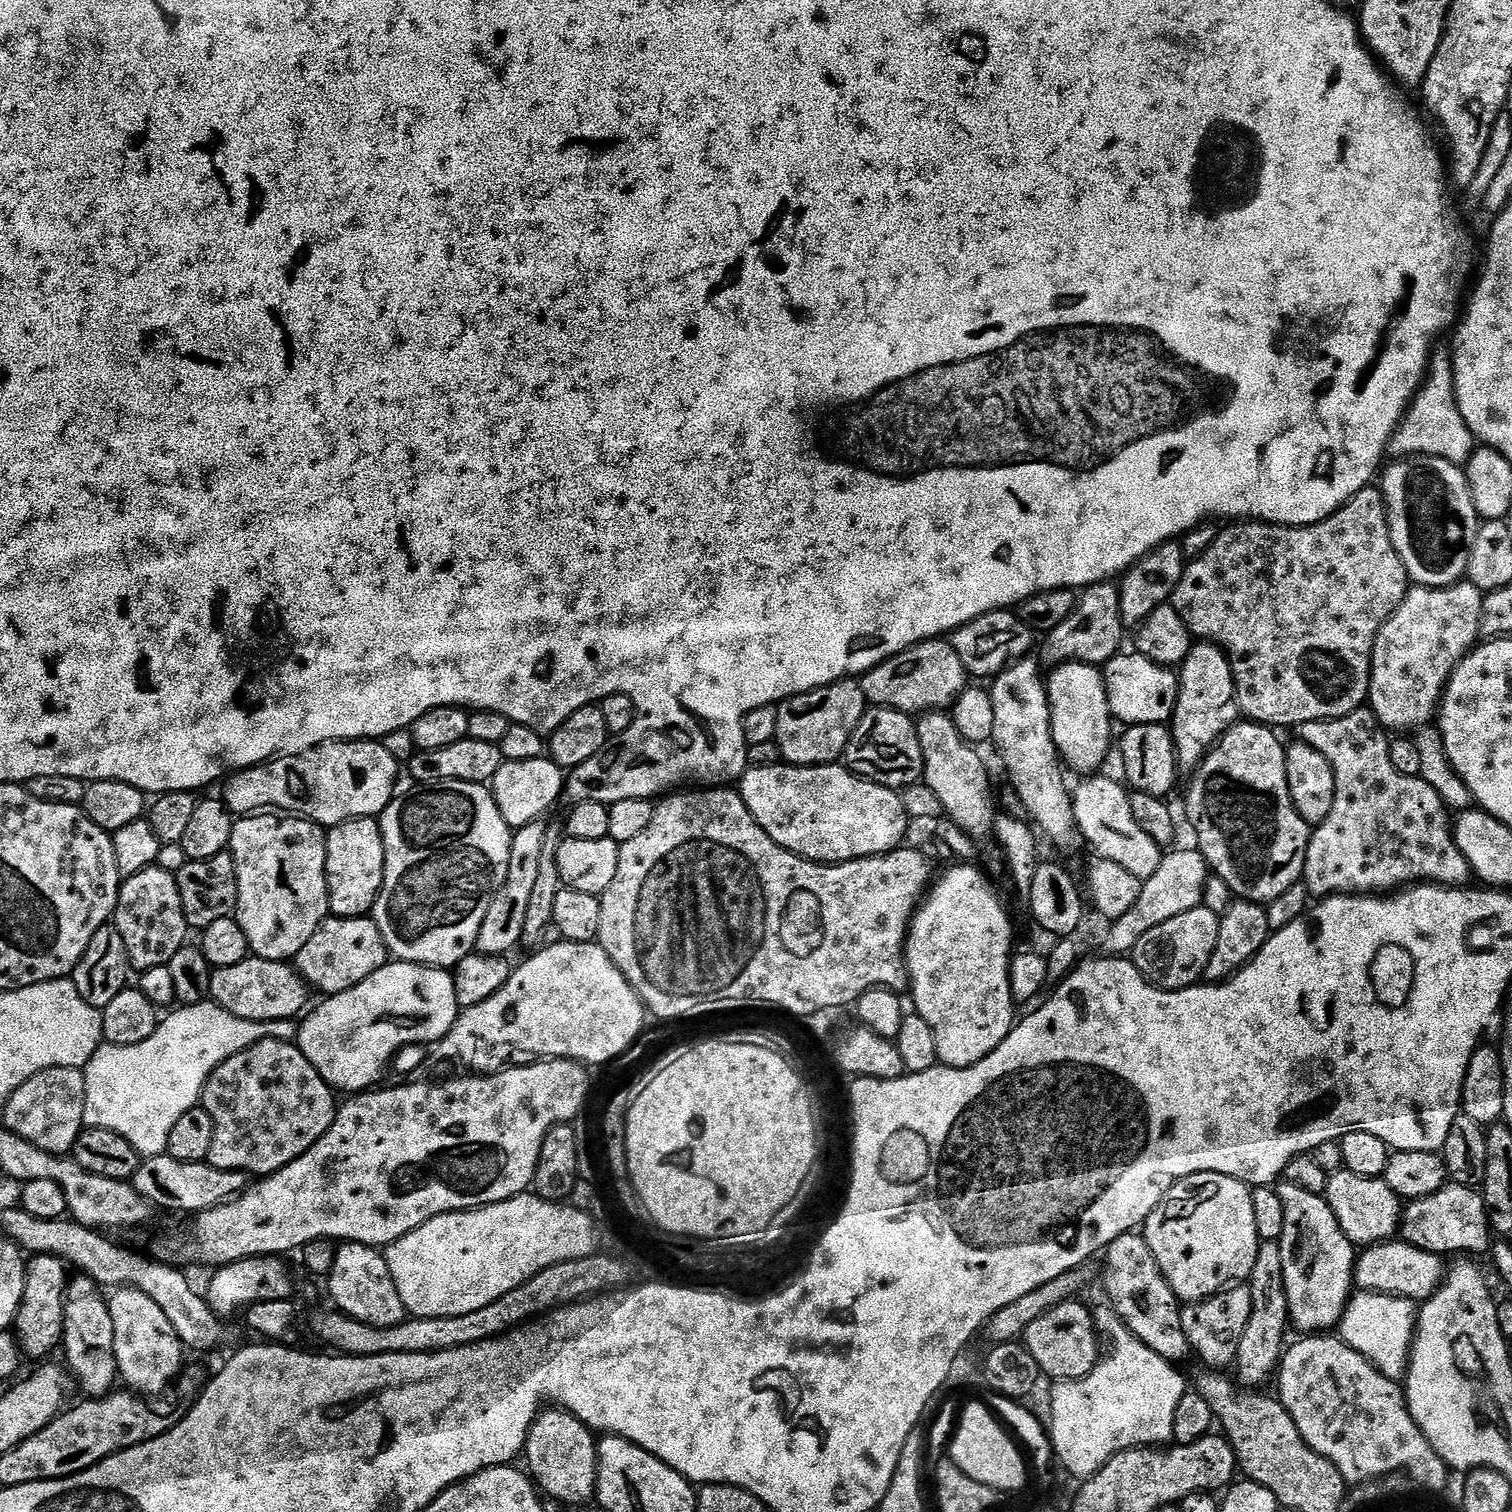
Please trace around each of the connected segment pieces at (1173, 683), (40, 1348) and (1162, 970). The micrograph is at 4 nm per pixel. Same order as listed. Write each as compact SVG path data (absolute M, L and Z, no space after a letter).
M1118 654L1102 668L1109 713L1119 723L1121 720L1124 726L1167 725L1172 719L1173 710L1176 708L1176 699L1180 689L1177 673L1173 669L1163 668L1161 664L1150 662L1150 658L1145 656L1139 654L1124 655Z
M36 1254L27 1261L24 1273L24 1297L14 1321L14 1335L25 1357L44 1356L61 1343L64 1335L64 1303L70 1273L58 1256Z
M1203 906L1186 910L1186 914L1178 914L1178 918L1170 918L1170 922L1154 926L1154 930L1146 930L1146 934L1138 938L1130 953L1132 965L1158 988L1165 988L1168 984L1190 988L1204 976L1210 954L1214 954L1214 946L1218 942L1219 925L1220 916L1214 910Z

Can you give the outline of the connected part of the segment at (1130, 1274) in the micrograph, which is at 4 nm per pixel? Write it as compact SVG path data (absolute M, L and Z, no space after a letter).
M1147 1246L1140 1248L1107 1249L1108 1261L1102 1268L1104 1292L1108 1295L1107 1303L1118 1314L1118 1318L1136 1335L1154 1354L1173 1362L1181 1362L1190 1356L1188 1339L1182 1334L1181 1301L1177 1300L1174 1290L1166 1282L1162 1270L1157 1266L1154 1254Z

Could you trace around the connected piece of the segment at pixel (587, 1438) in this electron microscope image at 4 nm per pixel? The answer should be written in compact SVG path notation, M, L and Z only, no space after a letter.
M552 1406L541 1411L533 1422L532 1429L528 1431L528 1441L524 1443L523 1455L528 1456L527 1471L535 1487L548 1500L571 1506L584 1504L595 1497L597 1447L598 1440L593 1429L587 1428L574 1414L559 1406Z

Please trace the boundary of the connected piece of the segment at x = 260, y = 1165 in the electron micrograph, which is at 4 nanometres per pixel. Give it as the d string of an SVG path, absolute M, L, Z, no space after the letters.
M259 1040L208 1075L202 1109L212 1120L207 1163L218 1170L253 1172L263 1178L285 1168L323 1138L336 1117L338 1096L295 1043Z

